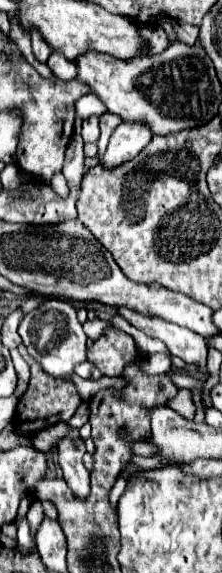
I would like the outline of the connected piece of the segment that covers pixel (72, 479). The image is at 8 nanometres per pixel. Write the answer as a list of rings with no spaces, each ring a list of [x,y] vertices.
[[[64,436],[56,442],[58,448],[58,464],[64,472],[66,484],[72,488],[76,496],[86,496],[90,492],[90,472],[82,464],[82,456],[86,454],[82,438]]]

